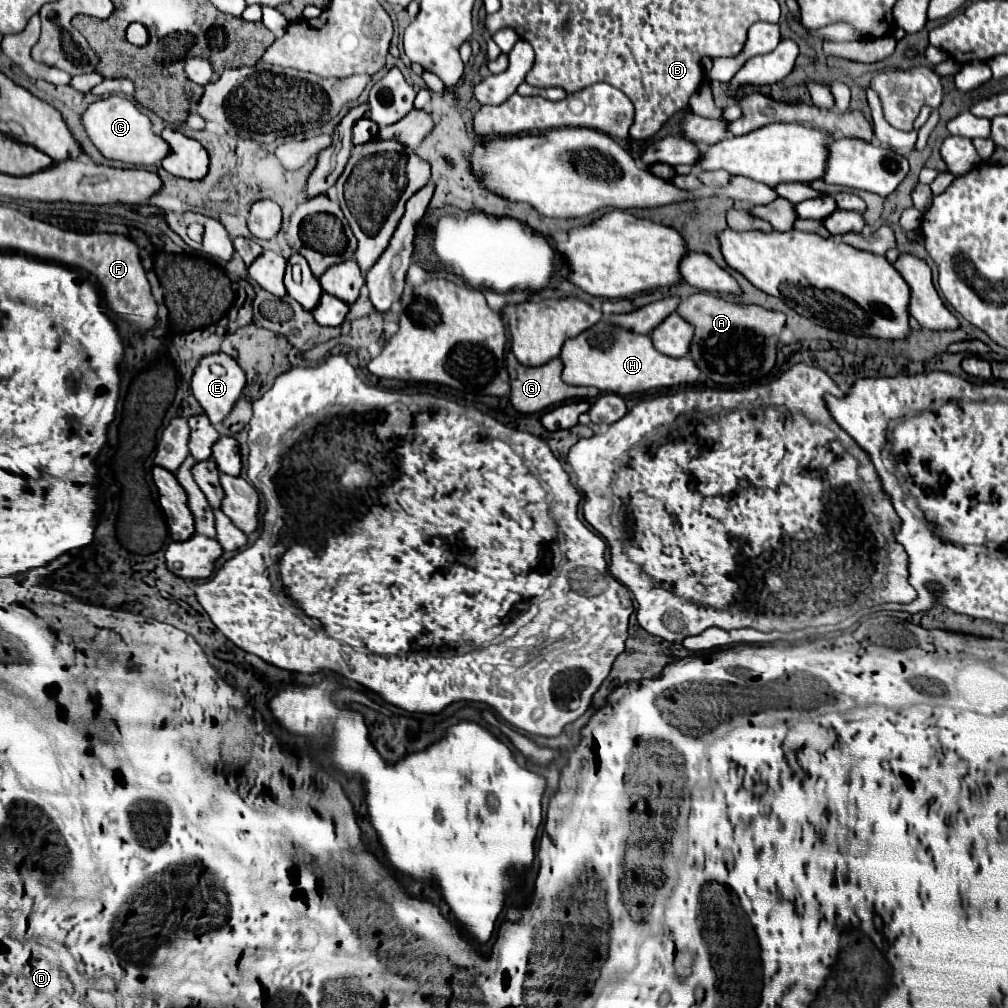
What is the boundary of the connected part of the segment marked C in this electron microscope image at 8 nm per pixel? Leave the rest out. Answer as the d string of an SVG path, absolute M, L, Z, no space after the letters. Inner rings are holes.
M109 96L105 100L93 102L81 118L91 142L109 160L119 160L135 166L155 166L161 164L161 160L171 152L171 146L153 132L149 116L145 116L131 100L123 96Z

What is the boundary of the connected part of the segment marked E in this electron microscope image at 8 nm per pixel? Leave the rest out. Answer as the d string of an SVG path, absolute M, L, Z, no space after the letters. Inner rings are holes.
M217 352L217 354L209 354L205 358L201 358L199 366L195 368L195 374L191 378L191 390L193 396L197 398L197 402L203 406L207 418L211 420L213 426L221 424L229 412L233 410L235 402L239 400L241 392L245 388L245 372L239 368L239 364L227 356L225 352Z

